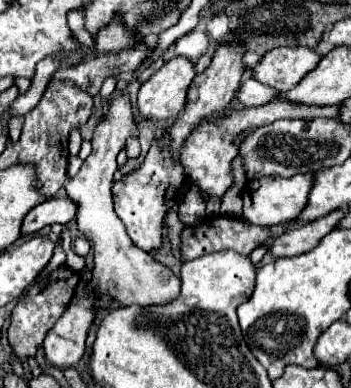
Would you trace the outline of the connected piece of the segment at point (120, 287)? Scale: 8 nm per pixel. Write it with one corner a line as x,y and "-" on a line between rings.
119,95
109,103
107,119
101,121
93,133
91,155
83,161
81,171
69,179
65,191
67,197
77,205
75,221
79,231
93,245
93,285
97,285
101,293
117,299
121,305
157,305
177,297
181,281
169,267
149,257
149,253
133,247
123,221
113,211
111,199
113,173
117,169
115,157
125,147
125,139
129,135
137,135
137,125
133,121
127,95

